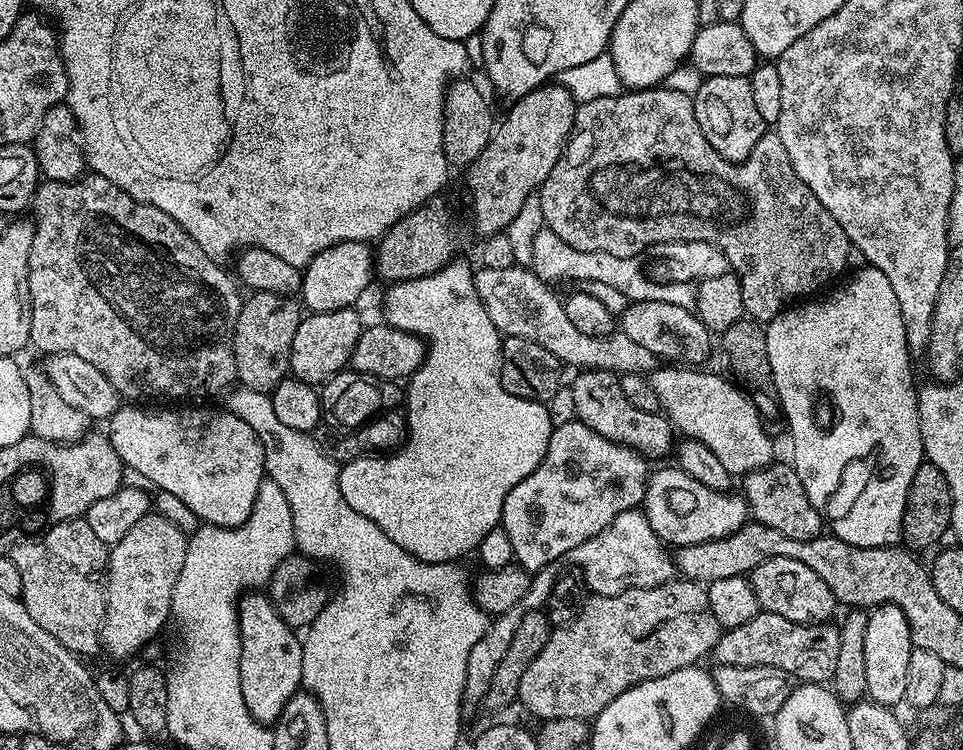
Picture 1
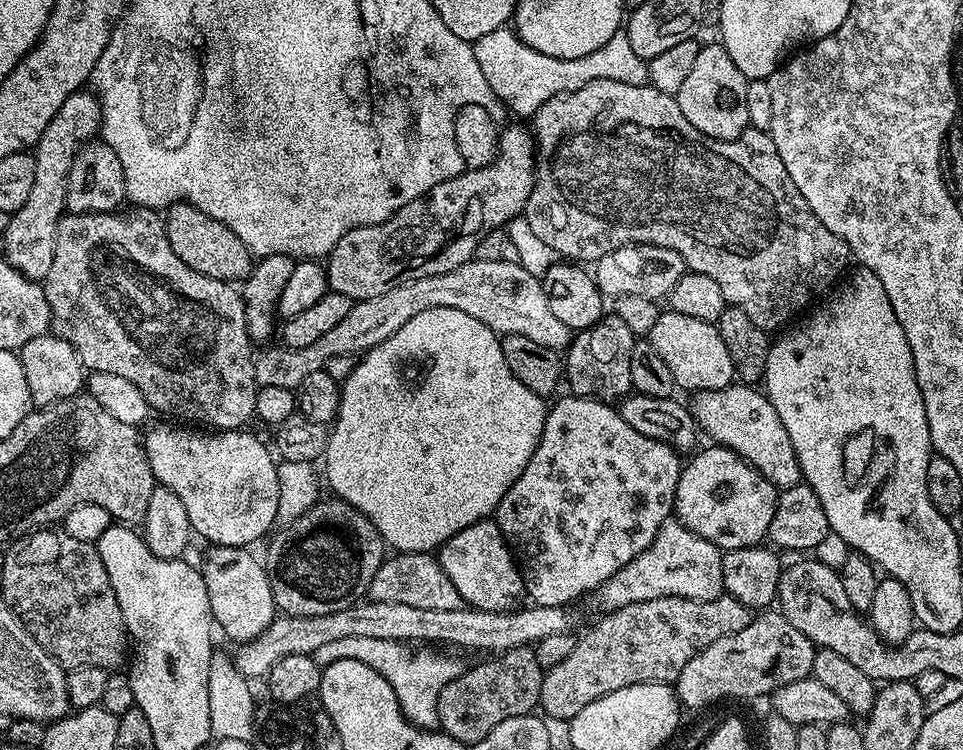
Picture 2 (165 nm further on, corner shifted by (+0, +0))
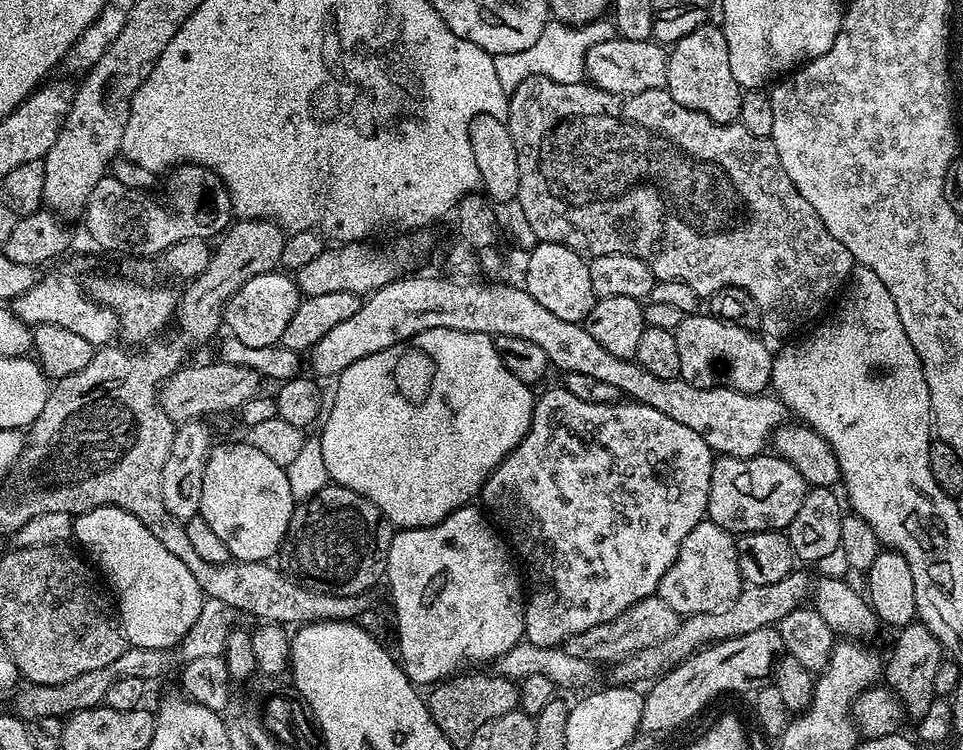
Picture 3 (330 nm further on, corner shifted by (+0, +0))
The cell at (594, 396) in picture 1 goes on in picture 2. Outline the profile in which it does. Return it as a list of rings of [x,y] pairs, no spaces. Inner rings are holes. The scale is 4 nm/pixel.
[[[605,314],[594,326],[577,331],[566,349],[566,388],[573,396],[600,400],[615,405],[633,391],[630,378],[630,354],[638,337],[622,317]]]

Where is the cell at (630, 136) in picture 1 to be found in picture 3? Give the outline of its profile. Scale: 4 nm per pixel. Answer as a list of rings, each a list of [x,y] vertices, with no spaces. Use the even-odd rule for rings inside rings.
[[[531,76],[509,95],[506,123],[514,138],[514,150],[518,154],[516,199],[519,200],[522,211],[526,213],[526,219],[534,229],[537,241],[561,244],[585,258],[602,254],[630,254],[646,262],[657,280],[686,282],[686,286],[690,286],[690,290],[694,290],[701,298],[711,298],[723,288],[746,290],[746,294],[750,294],[750,298],[754,298],[758,306],[765,337],[788,335],[791,337],[805,326],[811,325],[821,315],[819,312],[831,302],[832,295],[836,291],[837,295],[845,287],[848,277],[852,274],[854,261],[850,250],[846,250],[846,246],[842,246],[842,242],[838,242],[838,238],[834,238],[834,234],[826,230],[814,206],[810,206],[810,202],[806,202],[802,194],[798,194],[794,182],[790,182],[790,174],[782,170],[778,150],[769,137],[750,134],[750,130],[743,128],[739,122],[719,124],[706,118],[706,114],[698,114],[686,106],[678,106],[678,102],[674,102],[674,98],[670,98],[668,91],[663,88],[646,90],[633,96],[619,96],[610,94],[591,82],[563,84],[550,78]]]

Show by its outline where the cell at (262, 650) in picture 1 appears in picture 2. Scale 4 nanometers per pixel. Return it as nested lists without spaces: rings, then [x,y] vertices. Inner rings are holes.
[[[221,544],[207,550],[199,569],[206,582],[206,594],[210,594],[213,621],[237,645],[258,639],[278,615],[267,567],[261,561],[259,564],[244,546]]]

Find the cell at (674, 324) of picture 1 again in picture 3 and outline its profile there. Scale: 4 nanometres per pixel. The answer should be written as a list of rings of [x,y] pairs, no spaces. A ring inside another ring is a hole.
[[[685,315],[675,330],[680,363],[679,379],[699,388],[723,386],[739,392],[763,393],[772,378],[773,349],[768,349],[755,331],[722,320],[719,316],[700,315]]]

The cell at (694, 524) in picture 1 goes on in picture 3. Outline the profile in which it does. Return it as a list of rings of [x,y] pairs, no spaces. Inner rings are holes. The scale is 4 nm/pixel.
[[[775,454],[750,458],[717,455],[712,462],[706,516],[733,534],[784,532],[794,522],[794,514],[802,507],[802,498],[806,498],[809,487],[788,460]]]

